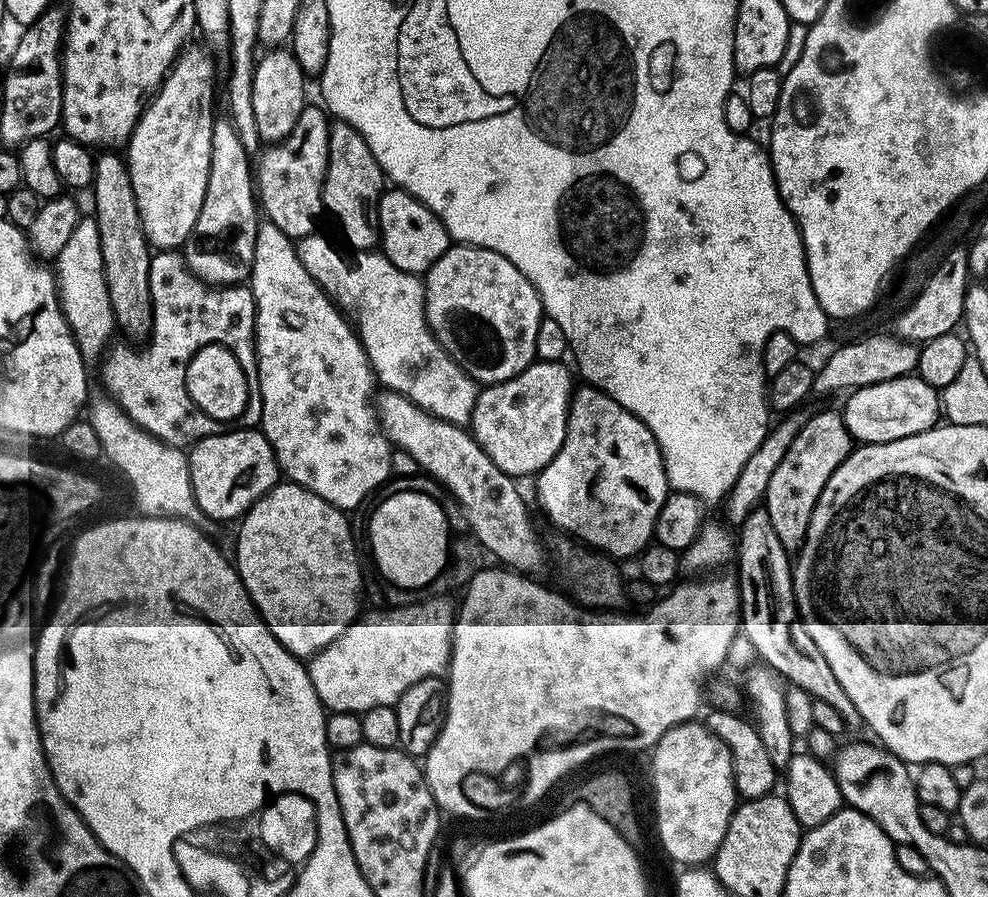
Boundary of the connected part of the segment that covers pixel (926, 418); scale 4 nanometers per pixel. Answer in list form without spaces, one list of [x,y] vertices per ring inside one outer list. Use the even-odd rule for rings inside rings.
[[[914,374],[853,389],[846,399],[840,413],[847,432],[860,444],[881,444],[924,433],[939,423],[942,412],[939,391]]]

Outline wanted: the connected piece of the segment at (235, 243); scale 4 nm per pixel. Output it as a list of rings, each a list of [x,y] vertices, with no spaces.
[[[213,119],[210,154],[206,198],[202,198],[202,210],[198,210],[198,222],[194,222],[194,230],[182,245],[182,255],[188,263],[188,269],[205,284],[240,286],[252,275],[258,227],[258,196],[254,191],[254,168],[250,163],[250,155],[242,146],[230,119]]]

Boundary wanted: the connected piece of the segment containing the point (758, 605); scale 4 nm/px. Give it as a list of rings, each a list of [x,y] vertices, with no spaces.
[[[763,506],[753,509],[749,517],[739,524],[738,532],[740,540],[738,536],[734,544],[734,572],[740,586],[742,635],[750,642],[750,646],[754,646],[757,657],[781,681],[789,680],[787,683],[791,687],[800,688],[813,700],[834,706],[849,729],[861,727],[862,721],[854,702],[846,698],[846,690],[842,690],[838,678],[834,678],[834,670],[830,670],[826,658],[822,658],[822,650],[814,646],[810,634],[806,634],[806,626],[800,621],[792,585],[793,561],[770,522],[768,509]]]

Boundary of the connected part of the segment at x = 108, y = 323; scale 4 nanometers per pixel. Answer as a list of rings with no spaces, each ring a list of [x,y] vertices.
[[[81,218],[76,223],[66,246],[54,259],[54,275],[56,290],[60,293],[60,309],[70,326],[78,350],[85,361],[99,361],[105,355],[104,347],[107,346],[112,332],[114,333],[116,319],[110,306],[110,294],[106,290],[106,278],[102,270],[102,246],[95,219]]]

